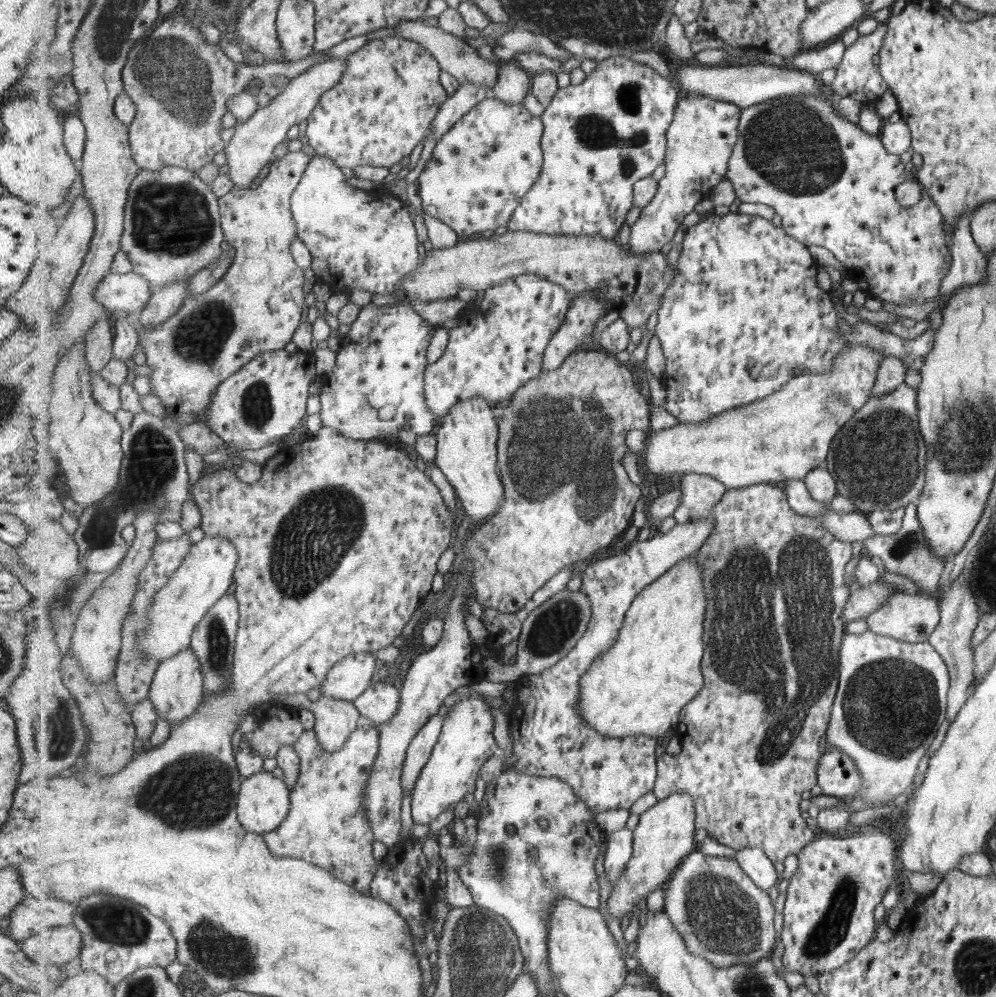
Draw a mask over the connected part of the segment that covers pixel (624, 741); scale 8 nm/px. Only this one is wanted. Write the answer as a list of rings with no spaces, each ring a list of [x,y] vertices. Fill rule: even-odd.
[[[713,517],[694,520],[687,524],[675,524],[667,533],[660,533],[651,539],[635,539],[627,546],[626,551],[615,556],[602,558],[587,567],[582,567],[583,584],[581,591],[589,597],[592,604],[593,616],[588,624],[586,633],[579,639],[575,648],[561,659],[555,666],[548,668],[541,674],[521,676],[517,680],[517,691],[521,714],[510,715],[510,734],[513,738],[515,759],[513,768],[517,773],[539,776],[556,777],[568,783],[575,790],[576,794],[584,799],[592,811],[607,812],[607,810],[631,810],[633,804],[645,796],[647,792],[653,792],[659,774],[657,764],[657,738],[637,735],[627,738],[607,738],[603,733],[597,732],[593,726],[589,726],[583,715],[579,714],[581,679],[591,668],[591,665],[603,656],[620,637],[620,630],[623,628],[626,614],[636,600],[638,595],[652,585],[658,578],[664,576],[677,563],[684,558],[695,555],[705,541],[711,536],[716,528],[716,521]]]

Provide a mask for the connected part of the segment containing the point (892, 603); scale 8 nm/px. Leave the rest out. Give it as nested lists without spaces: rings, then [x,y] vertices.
[[[897,591],[891,593],[890,597],[865,619],[869,629],[877,634],[888,635],[889,638],[900,639],[903,642],[925,642],[939,624],[940,607],[937,596],[927,596],[919,592],[910,595]]]

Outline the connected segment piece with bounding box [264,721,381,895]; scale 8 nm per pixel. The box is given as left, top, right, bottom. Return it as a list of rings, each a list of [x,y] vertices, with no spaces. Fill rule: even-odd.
[[[363,721],[352,733],[352,737],[349,738],[349,742],[343,750],[335,754],[327,754],[325,750],[321,750],[321,746],[317,742],[317,734],[313,730],[307,730],[302,734],[301,739],[294,745],[301,760],[301,774],[299,782],[292,792],[292,809],[277,830],[264,835],[273,855],[279,858],[311,862],[329,870],[338,879],[353,886],[364,895],[372,894],[371,885],[381,864],[375,862],[375,856],[373,856],[373,844],[375,844],[376,836],[370,825],[366,809],[365,787],[372,778],[372,768],[379,755],[380,739],[379,730]]]

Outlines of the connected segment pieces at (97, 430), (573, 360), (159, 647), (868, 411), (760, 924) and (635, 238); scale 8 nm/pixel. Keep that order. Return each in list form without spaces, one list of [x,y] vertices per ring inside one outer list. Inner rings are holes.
[[[86,343],[69,349],[57,366],[51,404],[52,424],[39,423],[37,443],[49,445],[60,461],[61,473],[68,478],[72,499],[84,508],[103,503],[120,481],[124,450],[123,426],[115,414],[106,412],[97,402],[92,389],[92,370],[89,368]]]
[[[590,350],[586,352],[578,352],[576,354],[572,354],[567,358],[563,365],[561,365],[561,369],[555,371],[541,371],[541,375],[536,377],[529,383],[525,384],[525,387],[521,387],[514,396],[509,400],[509,404],[507,407],[503,409],[503,413],[501,415],[501,419],[498,419],[498,423],[500,426],[500,439],[498,442],[498,469],[500,470],[500,477],[504,482],[504,487],[506,488],[506,496],[501,504],[501,508],[496,513],[496,516],[489,519],[487,523],[481,525],[481,527],[477,527],[477,531],[475,531],[472,537],[466,542],[465,546],[465,555],[471,562],[471,570],[474,572],[474,576],[472,576],[472,581],[474,582],[474,590],[475,597],[477,601],[481,604],[481,607],[484,609],[493,608],[495,610],[504,612],[504,613],[514,613],[520,611],[530,600],[531,597],[544,585],[547,584],[556,574],[559,574],[564,568],[575,566],[577,564],[581,567],[581,562],[585,560],[585,558],[589,558],[593,552],[597,552],[597,550],[601,550],[601,548],[605,548],[605,546],[609,546],[617,536],[621,536],[629,526],[632,525],[633,522],[633,514],[635,514],[635,506],[637,506],[637,502],[641,500],[641,487],[632,481],[630,476],[628,475],[628,469],[624,465],[624,458],[628,456],[629,446],[625,444],[625,436],[627,436],[627,432],[629,430],[642,430],[645,431],[647,428],[652,426],[652,417],[649,412],[649,404],[647,403],[647,398],[641,394],[639,388],[637,388],[637,384],[635,384],[635,380],[633,380],[633,376],[631,376],[630,371],[631,366],[629,364],[615,361],[614,354],[610,352],[606,352],[605,350]]]
[[[206,536],[201,542],[193,544],[168,585],[152,600],[150,626],[138,638],[142,655],[161,663],[191,647],[197,625],[235,582],[234,574],[239,561],[238,548],[225,537]]]
[[[901,383],[890,393],[873,395],[833,439],[825,466],[835,477],[838,494],[853,500],[859,512],[905,507],[923,488],[925,448],[918,431],[916,391]]]
[[[695,851],[685,861],[680,864],[680,868],[676,870],[673,878],[667,882],[665,886],[664,895],[664,907],[663,910],[672,918],[673,924],[680,930],[680,933],[684,935],[685,942],[689,947],[689,950],[697,956],[703,956],[708,958],[715,966],[718,967],[730,967],[736,964],[754,965],[757,961],[764,959],[765,957],[773,953],[775,948],[775,939],[778,938],[777,926],[780,923],[777,914],[775,913],[774,902],[769,898],[766,890],[763,890],[760,886],[753,882],[753,879],[741,868],[741,865],[736,862],[735,859],[729,859],[728,857],[715,857],[703,854],[701,851]]]
[[[683,94],[676,108],[673,126],[669,127],[669,150],[666,158],[664,177],[660,179],[656,197],[641,210],[640,216],[631,226],[631,253],[651,254],[660,252],[661,247],[675,238],[685,214],[693,212],[701,202],[708,198],[712,188],[726,179],[730,160],[739,140],[739,116],[741,107],[725,100],[705,94]]]

